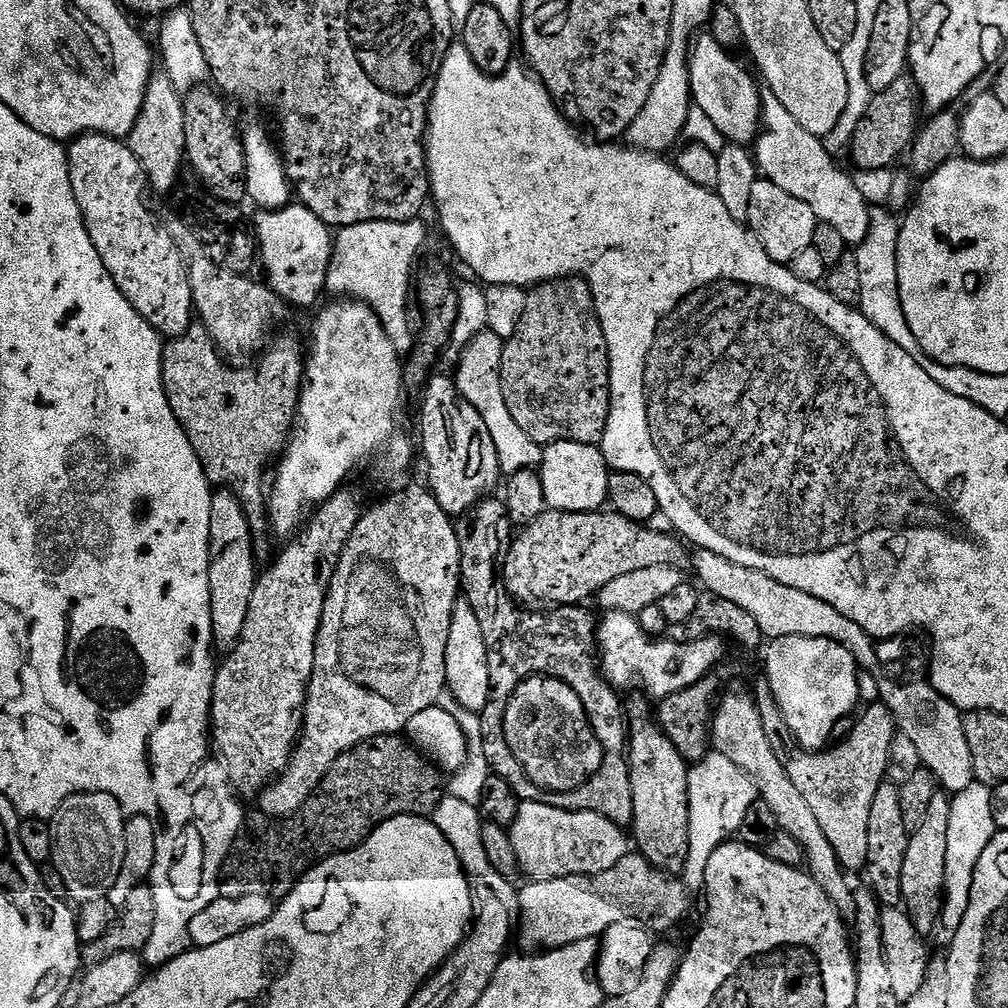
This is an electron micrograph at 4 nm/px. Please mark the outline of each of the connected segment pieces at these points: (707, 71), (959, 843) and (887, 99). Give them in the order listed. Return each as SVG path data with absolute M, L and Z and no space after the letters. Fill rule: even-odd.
M700 34L692 41L688 53L693 105L729 144L751 145L762 128L761 93L757 77L752 76L710 34ZM757 84L757 85L756 85Z
M979 782L972 787L955 793L950 806L950 830L946 837L946 878L942 901L942 920L955 926L966 918L970 906L970 890L974 882L974 870L990 842L997 834L992 813L992 788Z
M911 74L900 76L898 82L875 93L850 145L853 162L868 172L880 172L883 168L890 167L903 152L905 155L918 135L921 100L920 87Z

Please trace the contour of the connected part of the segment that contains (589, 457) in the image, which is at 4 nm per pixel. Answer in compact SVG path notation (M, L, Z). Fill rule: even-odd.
M563 440L547 445L538 471L544 503L553 512L599 512L608 504L610 469L603 452L595 444Z

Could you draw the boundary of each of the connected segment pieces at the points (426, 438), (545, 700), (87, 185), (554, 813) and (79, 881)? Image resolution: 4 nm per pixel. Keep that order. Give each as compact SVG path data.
M451 375L435 376L423 385L424 401L420 404L420 440L428 463L426 484L438 506L442 506L448 516L459 518L495 493L492 491L502 480L502 473L494 438L490 438L486 430L482 414L462 398Z
M530 676L515 688L504 709L503 733L524 774L541 791L577 789L604 764L604 747L593 732L580 695L568 683L551 676Z
M99 132L77 136L67 145L66 151L70 186L74 186L74 198L82 210L84 225L94 242L94 250L98 250L98 258L102 258L118 290L122 290L130 306L134 306L134 310L138 310L138 314L142 314L142 318L146 318L146 322L150 322L150 326L161 337L171 338L186 334L194 323L188 271L167 227L163 223L159 224L148 213L147 206L140 201L140 195L146 189L146 177L138 158L134 158L123 139L105 136Z
M539 800L521 803L510 829L512 846L520 863L521 873L525 877L528 875L528 878L532 880L553 880L567 876L593 876L618 866L618 862L622 862L622 858L629 855L630 852L630 840L626 832L626 837L624 837L624 832L625 829L621 825L610 822L593 812L567 812L561 808L541 804Z
M77 792L66 798L50 817L52 825L52 859L50 863L66 882L69 901L83 902L105 898L122 870L126 854L123 806L109 792Z

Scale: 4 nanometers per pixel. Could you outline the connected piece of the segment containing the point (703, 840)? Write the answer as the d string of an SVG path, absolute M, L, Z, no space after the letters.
M709 751L703 760L693 763L688 770L688 793L690 794L690 854L686 854L686 866L682 883L689 893L704 891L706 866L710 866L710 854L718 846L729 843L739 833L746 812L758 799L751 776L746 775L730 758L721 752Z

